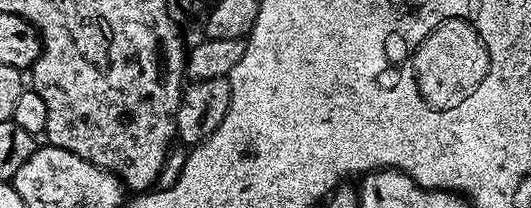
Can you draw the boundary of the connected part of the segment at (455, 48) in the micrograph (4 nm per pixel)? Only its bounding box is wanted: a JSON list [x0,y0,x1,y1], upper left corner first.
[408,17,492,112]

